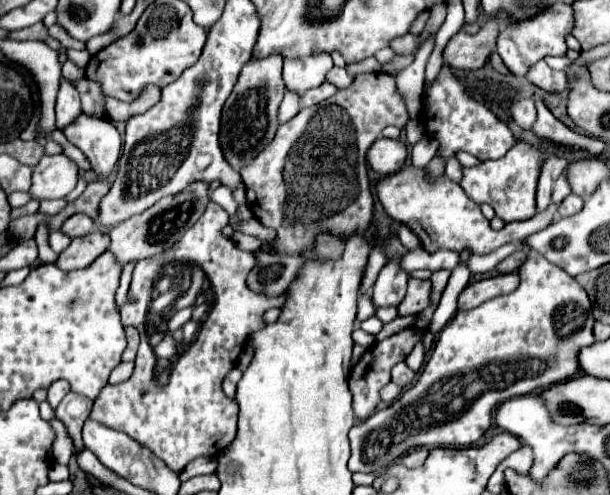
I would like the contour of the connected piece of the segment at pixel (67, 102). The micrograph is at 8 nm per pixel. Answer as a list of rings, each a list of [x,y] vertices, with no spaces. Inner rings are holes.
[[[61,80],[61,88],[57,94],[57,128],[69,126],[79,114],[81,114],[81,102],[79,102],[79,92],[75,90],[75,84],[71,80]]]

